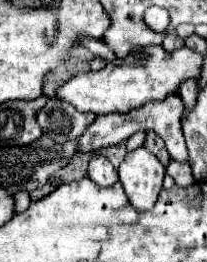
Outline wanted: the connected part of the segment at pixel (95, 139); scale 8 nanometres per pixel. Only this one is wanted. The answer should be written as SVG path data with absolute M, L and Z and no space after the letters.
M169 95L167 99L163 99L163 103L147 103L147 107L139 107L139 109L123 113L123 115L119 115L119 113L99 115L87 127L87 131L79 137L79 141L77 141L79 151L75 155L93 153L97 149L105 149L105 147L117 145L121 141L127 141L137 131L153 129L165 141L171 159L175 159L179 163L189 163L189 155L187 155L187 147L185 147L185 139L183 139L183 131L181 131L181 115L183 115L183 101L181 101L179 95Z

